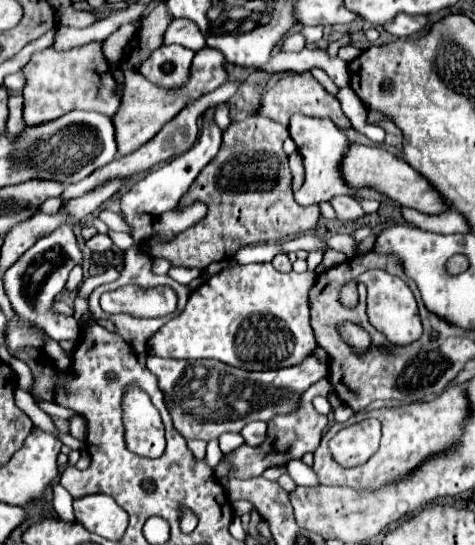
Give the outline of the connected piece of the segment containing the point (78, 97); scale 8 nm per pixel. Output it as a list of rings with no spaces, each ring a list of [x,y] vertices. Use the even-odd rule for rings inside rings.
[[[89,43],[83,47],[75,47],[69,51],[55,51],[51,47],[35,53],[31,61],[25,65],[23,73],[27,77],[27,85],[23,89],[25,99],[25,123],[41,125],[73,109],[99,111],[103,115],[113,117],[119,109],[119,95],[115,95],[115,79],[109,71],[97,73],[95,69],[109,69],[107,61],[101,53],[101,43]]]

